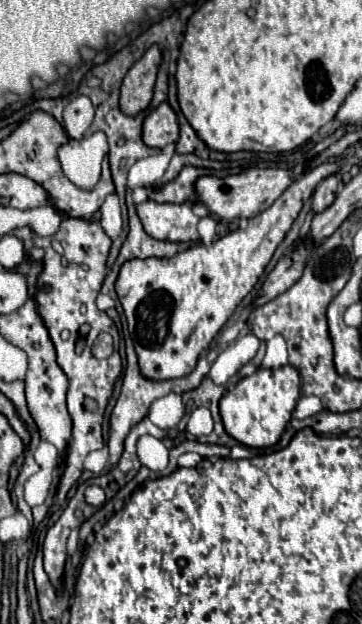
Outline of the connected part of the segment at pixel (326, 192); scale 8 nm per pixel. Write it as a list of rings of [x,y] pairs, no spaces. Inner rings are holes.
[[[329,175],[327,179],[323,179],[323,183],[319,183],[317,191],[313,193],[313,211],[315,213],[325,211],[335,201],[337,189],[339,189],[339,179],[335,175]]]

